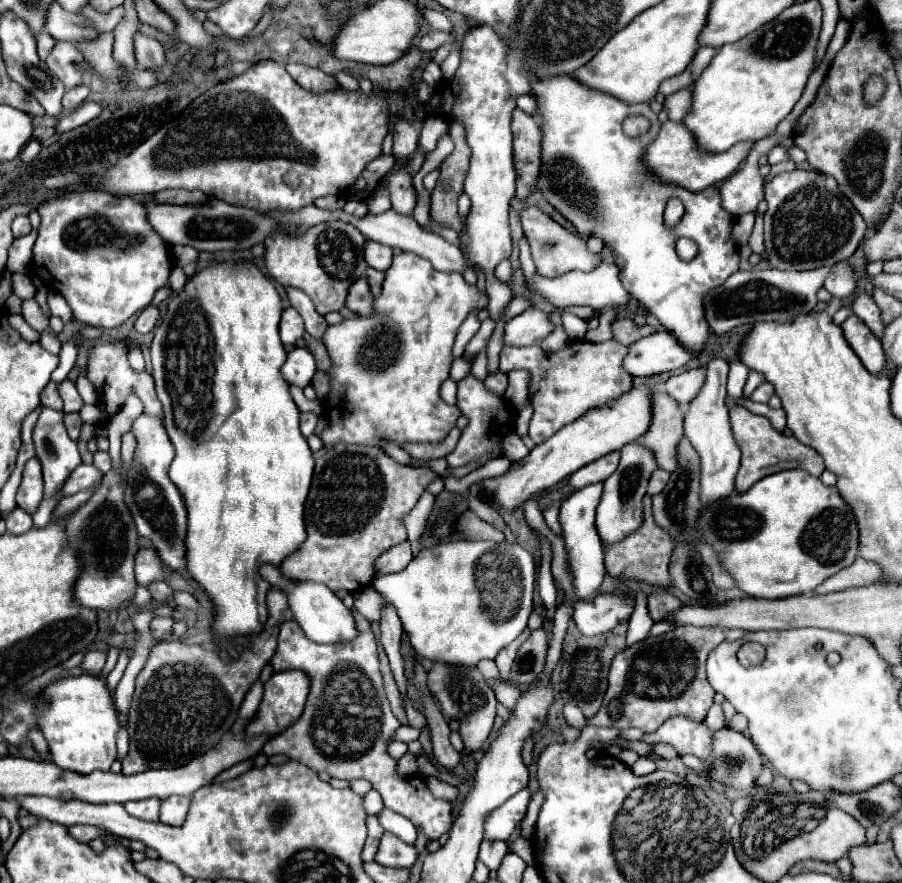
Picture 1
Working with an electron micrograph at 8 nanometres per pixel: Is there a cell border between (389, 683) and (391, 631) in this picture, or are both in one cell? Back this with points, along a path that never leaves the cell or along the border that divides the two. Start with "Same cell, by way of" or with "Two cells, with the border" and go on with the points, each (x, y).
Two cells, with the border (380, 642), (382, 642), (384, 651), (388, 656), (396, 685), (398, 685), (401, 694)

